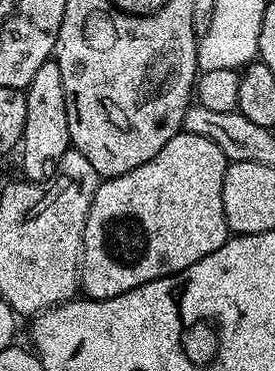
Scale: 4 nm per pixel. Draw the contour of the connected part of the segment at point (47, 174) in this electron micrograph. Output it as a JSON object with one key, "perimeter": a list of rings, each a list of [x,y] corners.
{"perimeter":[[[48,60],[37,68],[33,80],[25,91],[25,132],[21,143],[23,150],[22,177],[29,182],[46,182],[54,179],[60,169],[65,152],[72,149],[69,136],[69,112],[65,108],[65,84],[61,84],[61,68]]]}

